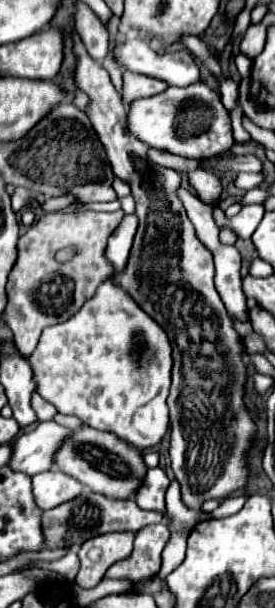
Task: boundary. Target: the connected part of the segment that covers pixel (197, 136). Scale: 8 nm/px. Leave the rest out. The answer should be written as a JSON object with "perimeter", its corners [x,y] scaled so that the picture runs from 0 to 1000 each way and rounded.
{"perimeter":[[[698,137],[698,143],[604,143],[604,150],[495,163],[473,169],[451,215],[516,229],[538,242],[611,248],[676,262],[742,262],[800,252],[829,252],[851,238],[836,189],[800,166],[800,156],[742,137]]]}

